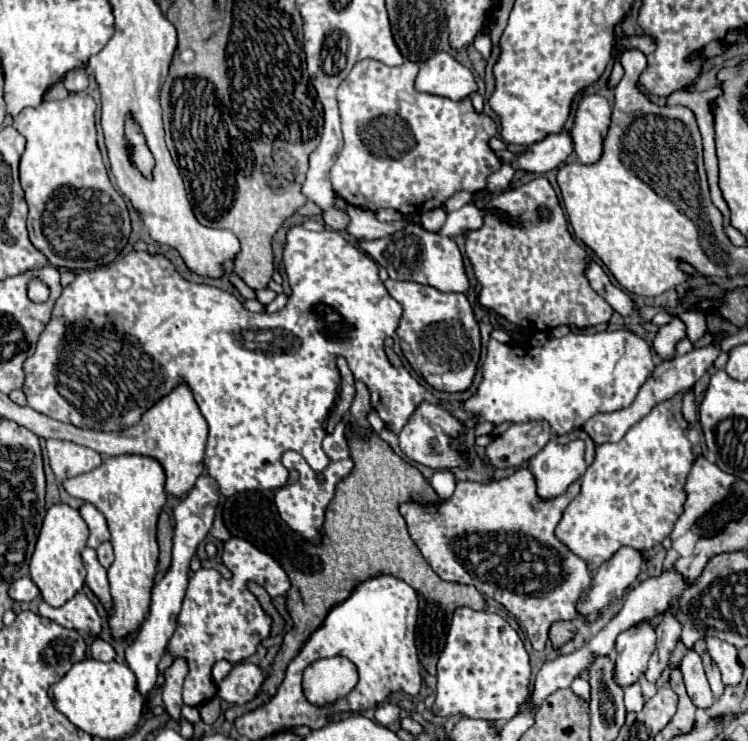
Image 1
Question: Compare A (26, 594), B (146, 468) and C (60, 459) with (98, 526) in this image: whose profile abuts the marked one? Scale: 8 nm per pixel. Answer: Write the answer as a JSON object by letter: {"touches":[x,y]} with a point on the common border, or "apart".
{"A":"apart","B":{"touches":[104,517]},"C":"apart"}

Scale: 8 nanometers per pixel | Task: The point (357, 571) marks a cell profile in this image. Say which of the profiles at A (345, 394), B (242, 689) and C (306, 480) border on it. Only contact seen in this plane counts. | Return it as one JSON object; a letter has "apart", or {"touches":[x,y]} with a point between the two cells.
{"A":{"touches":[353,398]},"B":{"touches":[261,685]},"C":{"touches":[324,510]}}

